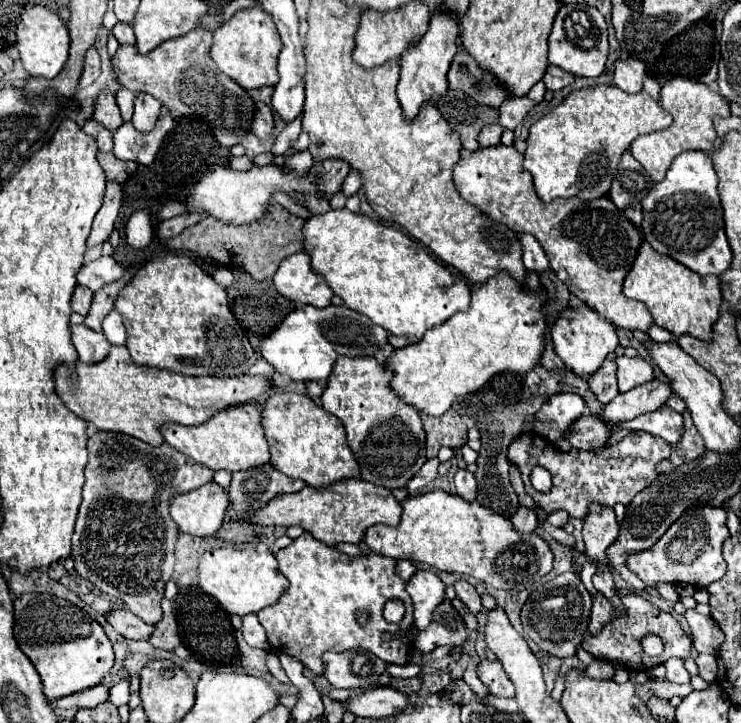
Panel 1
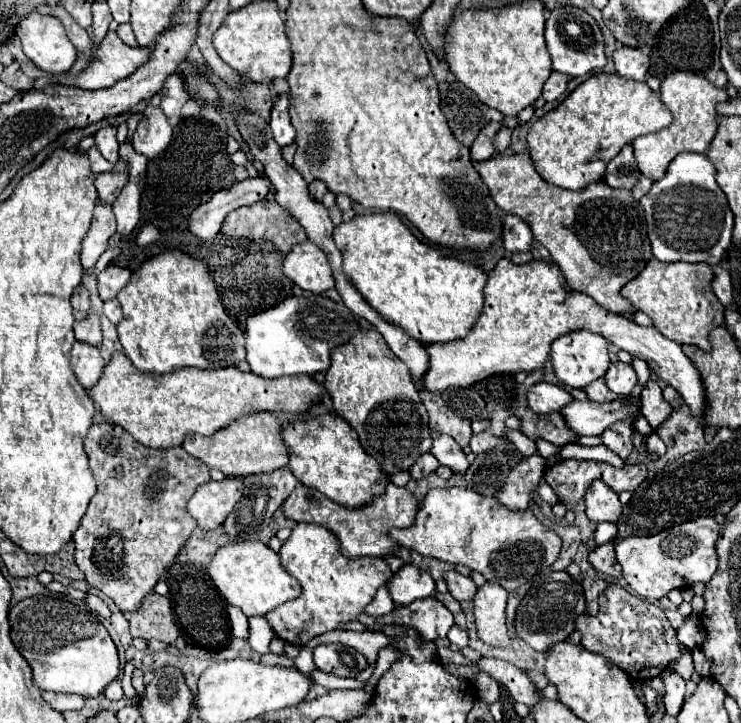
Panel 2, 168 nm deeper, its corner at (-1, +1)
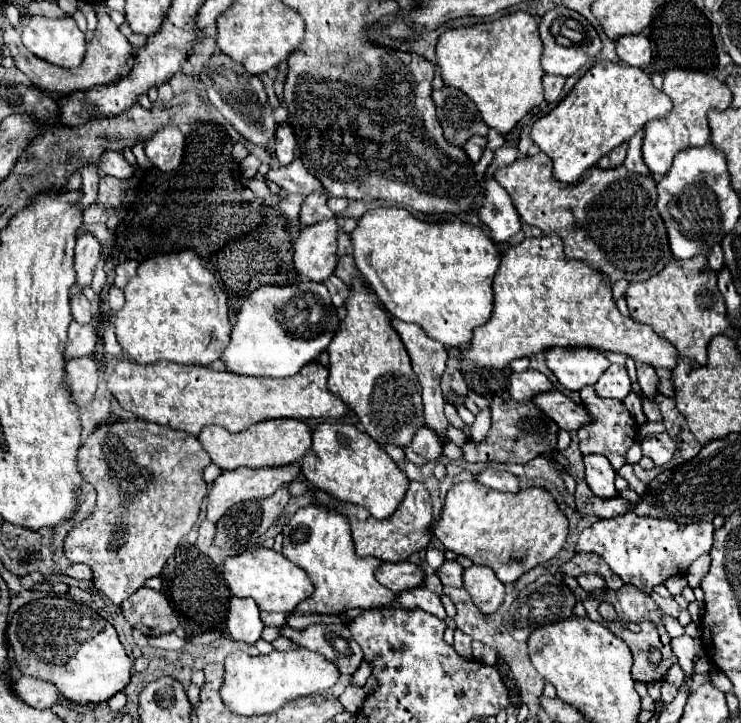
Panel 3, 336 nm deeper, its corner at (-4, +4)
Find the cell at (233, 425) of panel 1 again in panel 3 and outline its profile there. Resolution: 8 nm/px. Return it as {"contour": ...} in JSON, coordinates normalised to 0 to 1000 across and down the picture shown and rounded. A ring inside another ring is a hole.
{"contour":[[[363,580],[339,588],[325,599],[309,599],[301,591],[282,588],[269,599],[269,610],[282,627],[285,638],[301,651],[320,646],[377,646],[385,640],[404,640],[420,621],[420,593],[404,580]]]}

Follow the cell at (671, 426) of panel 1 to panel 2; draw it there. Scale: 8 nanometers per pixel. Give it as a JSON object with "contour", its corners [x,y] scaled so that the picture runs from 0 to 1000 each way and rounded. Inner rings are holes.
{"contour":[[[874,526],[874,531],[864,545],[864,553],[866,553],[866,575],[874,581],[880,595],[888,595],[888,589],[899,584],[899,578],[904,578],[907,570],[907,562],[896,553],[891,534]]]}

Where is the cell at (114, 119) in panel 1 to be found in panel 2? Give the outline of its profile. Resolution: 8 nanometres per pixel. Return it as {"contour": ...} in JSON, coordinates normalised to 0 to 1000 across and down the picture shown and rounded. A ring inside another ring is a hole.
{"contour":[[[140,174],[140,177],[135,177],[135,180],[127,185],[127,191],[130,191],[130,202],[132,202],[132,207],[138,210],[138,216],[140,216],[146,224],[157,227],[157,224],[159,224],[157,174]]]}

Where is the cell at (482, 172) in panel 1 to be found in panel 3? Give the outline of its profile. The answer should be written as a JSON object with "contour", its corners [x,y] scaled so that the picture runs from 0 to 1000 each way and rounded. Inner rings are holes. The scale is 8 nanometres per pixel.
{"contour":[[[735,212],[714,214],[709,220],[698,220],[692,228],[679,231],[668,239],[671,253],[690,270],[698,295],[709,303],[709,308],[727,314],[735,325],[752,322],[760,331],[762,353],[768,358],[792,361],[798,369],[811,372],[825,391],[835,386],[846,389],[870,389],[879,380],[887,380],[908,361],[908,350],[903,344],[900,317],[887,292],[887,250],[881,242],[857,242],[843,234],[843,228],[830,234],[798,231],[789,237],[789,248],[765,256],[746,248],[746,225]]]}

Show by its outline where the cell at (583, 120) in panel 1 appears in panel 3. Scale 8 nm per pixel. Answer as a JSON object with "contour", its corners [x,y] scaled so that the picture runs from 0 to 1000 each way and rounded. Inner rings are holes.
{"contour":[[[808,84],[808,90],[800,90],[744,156],[722,167],[717,192],[746,220],[746,245],[752,250],[779,253],[787,237],[800,231],[811,214],[849,195],[870,170],[897,162],[906,148],[906,137],[884,123],[868,95]]]}

